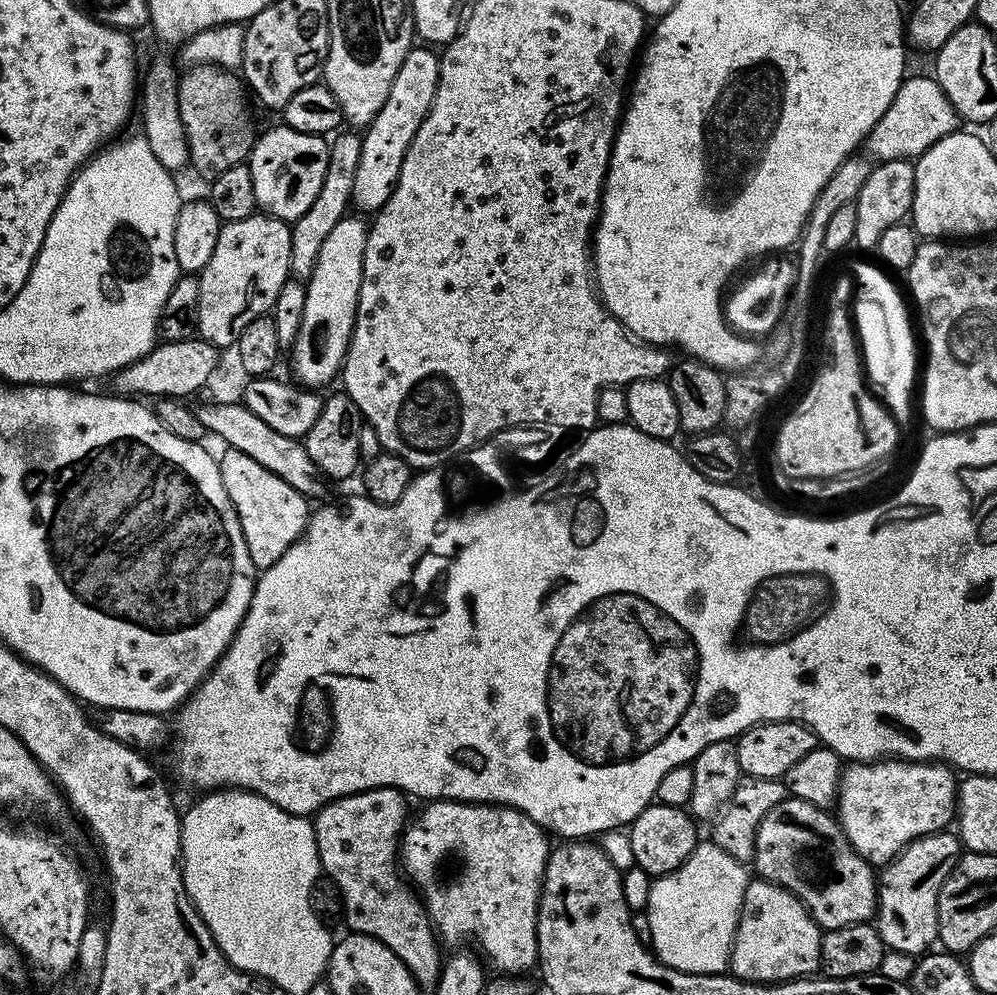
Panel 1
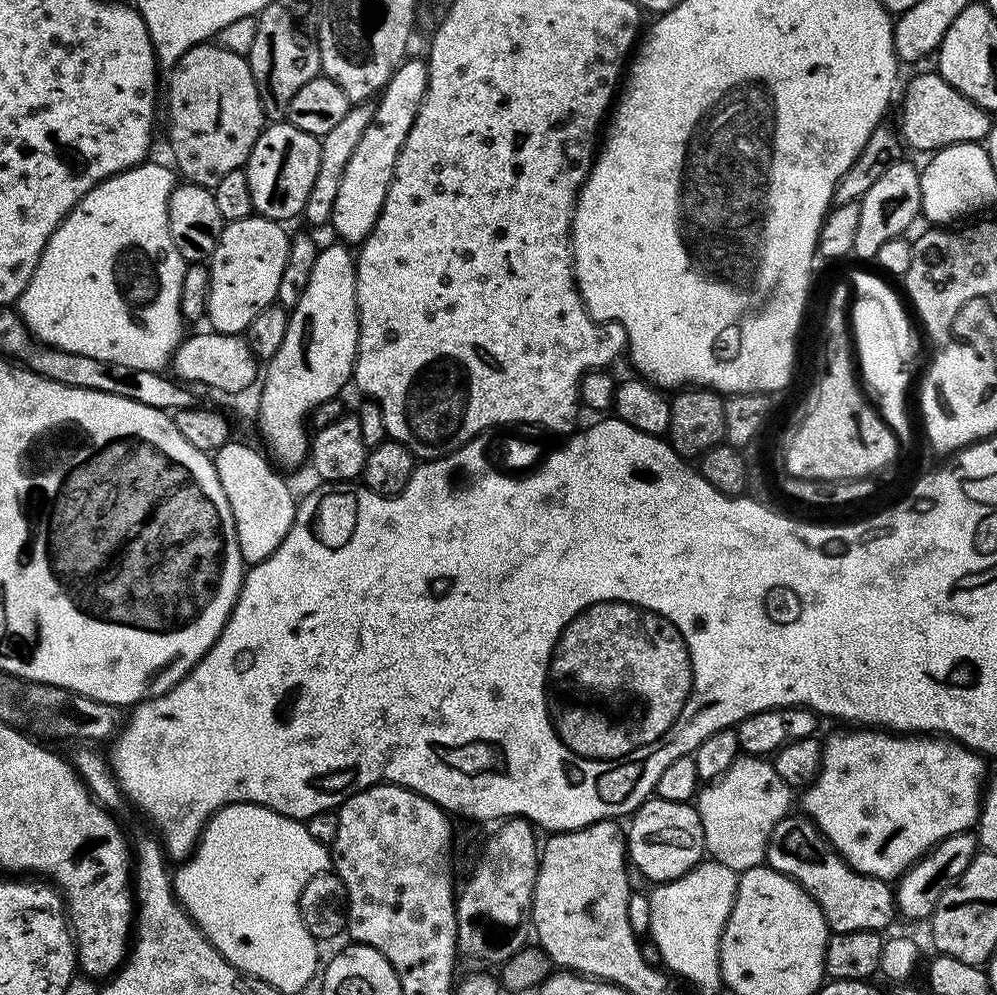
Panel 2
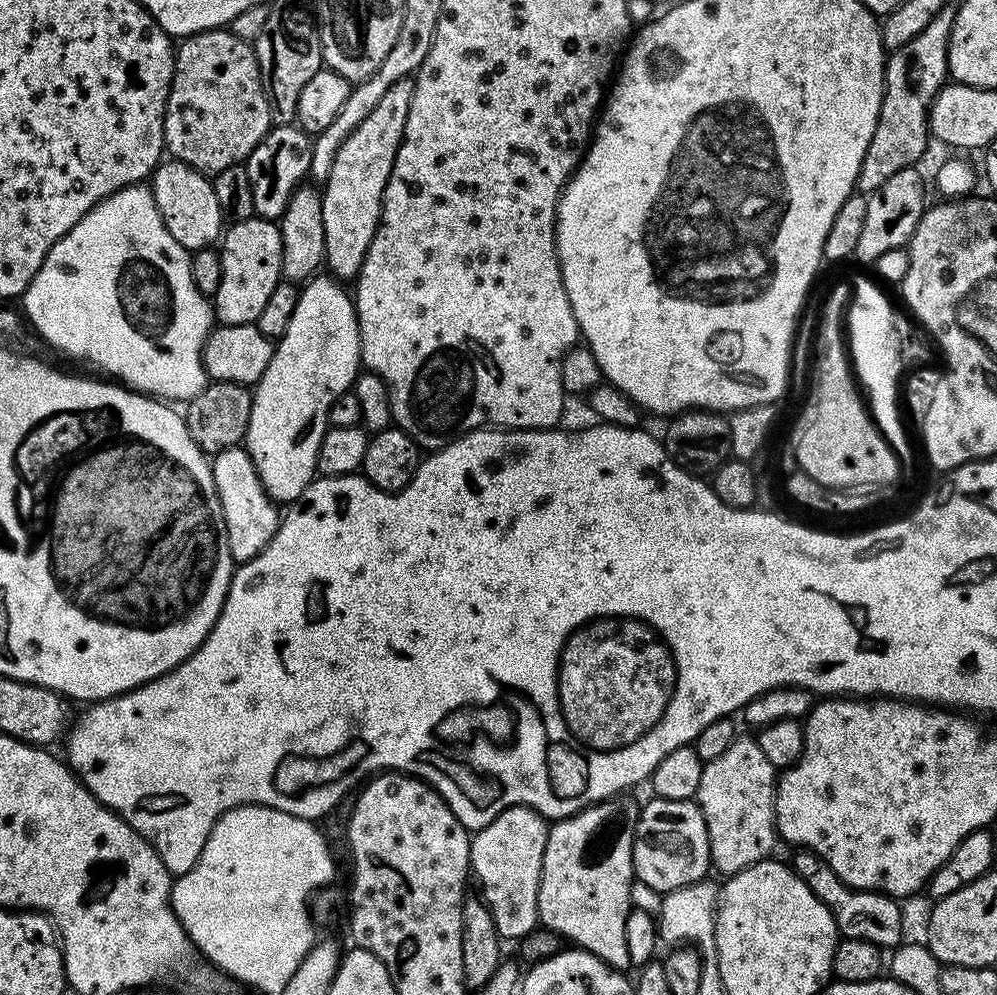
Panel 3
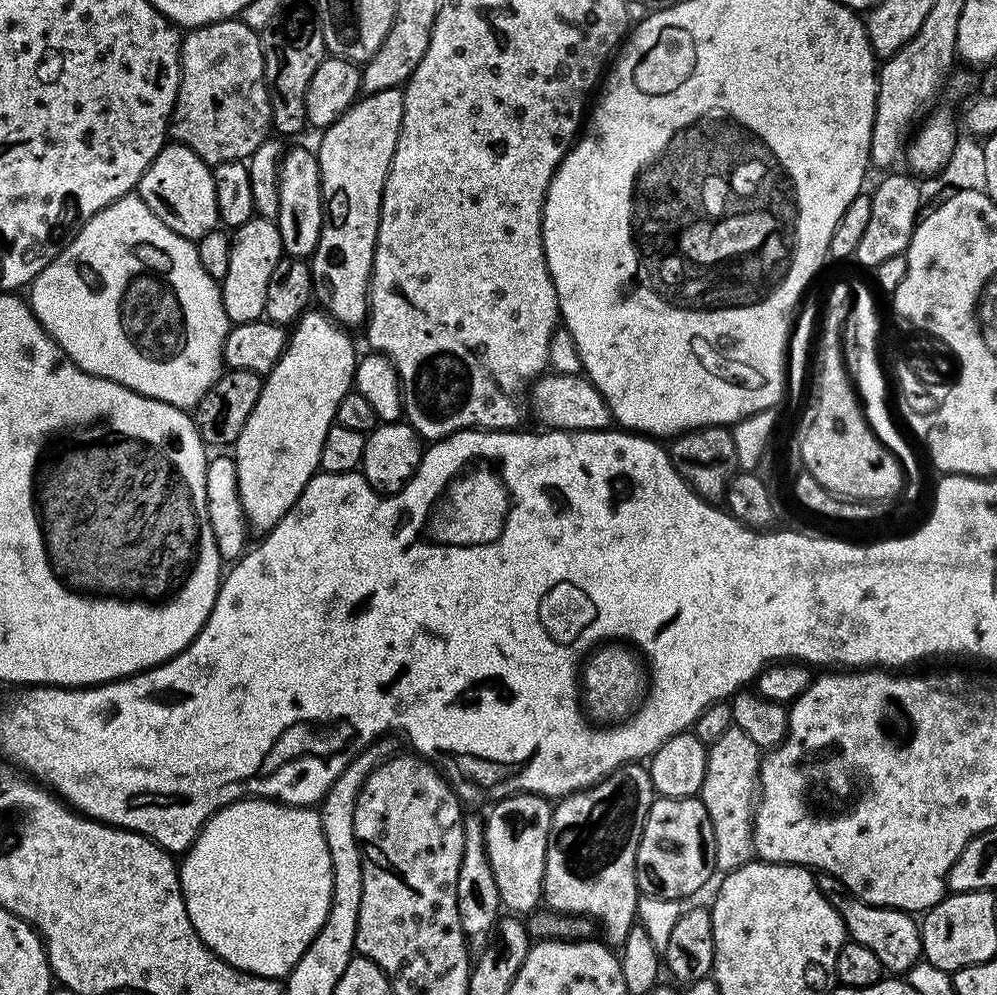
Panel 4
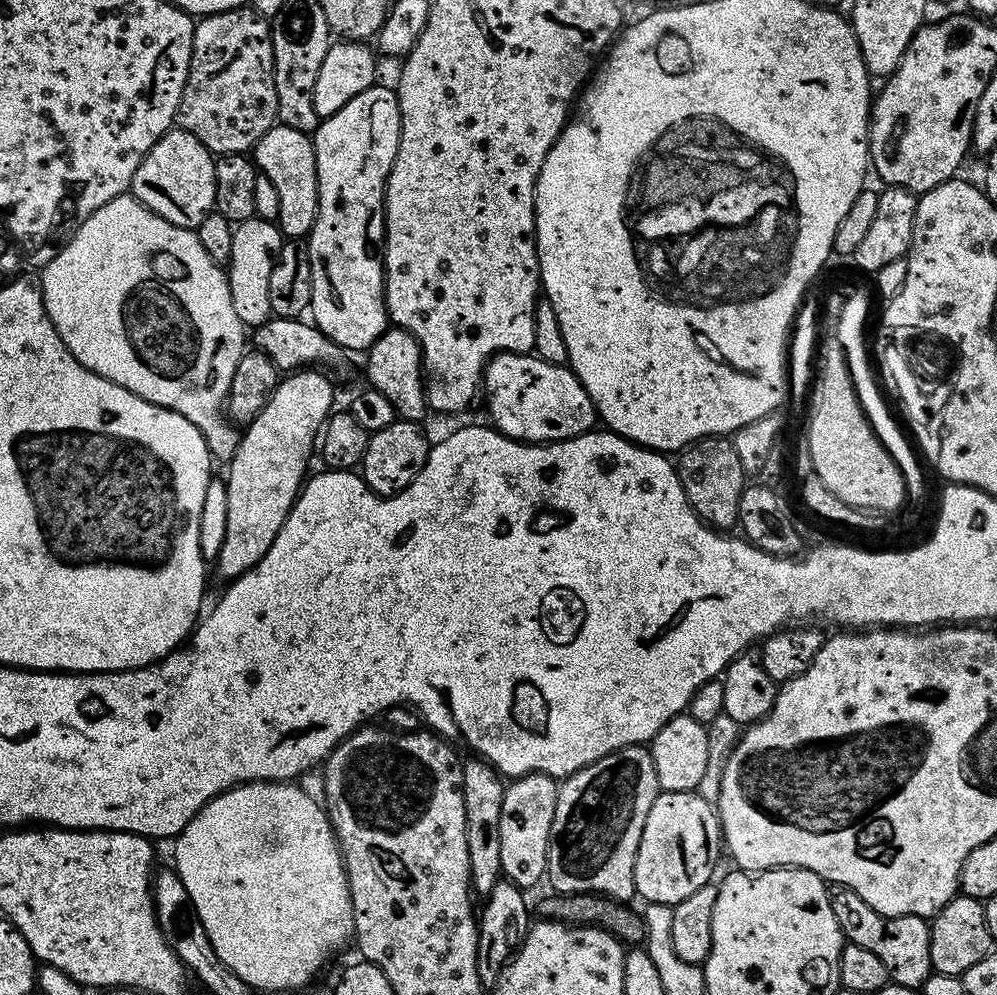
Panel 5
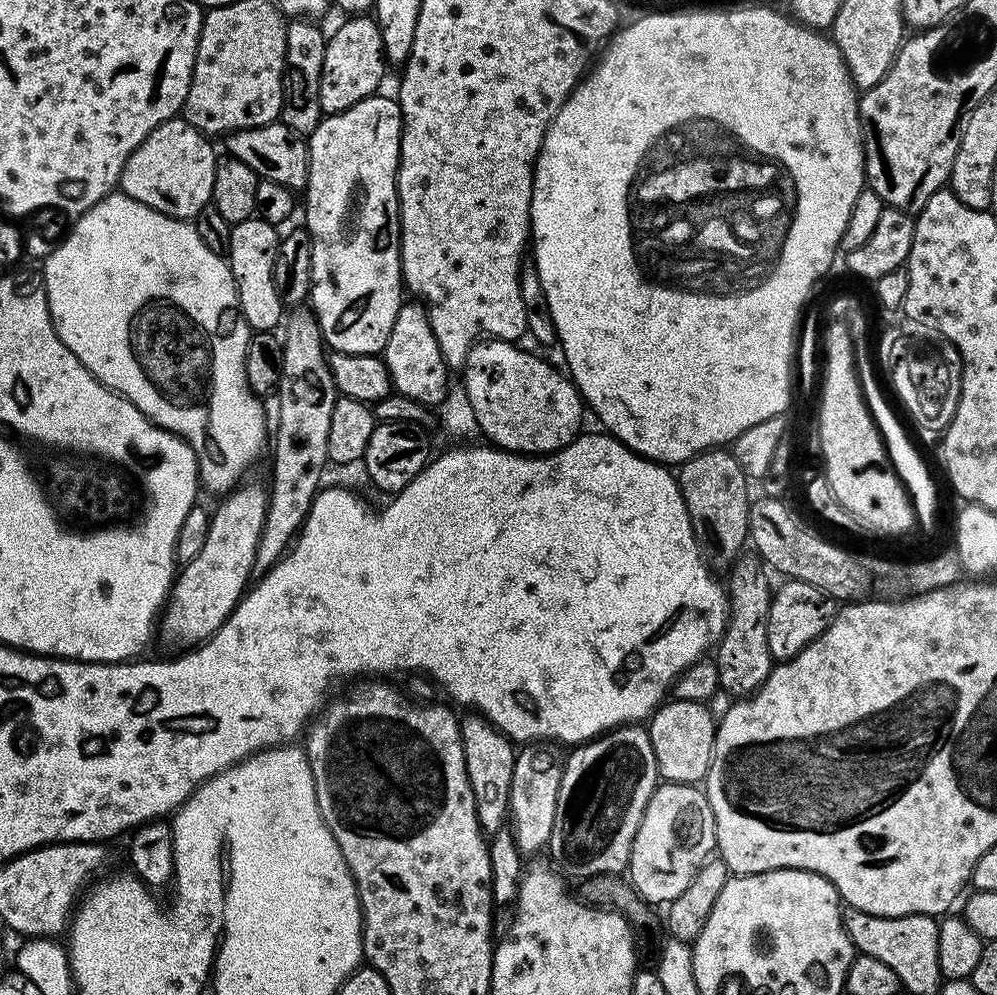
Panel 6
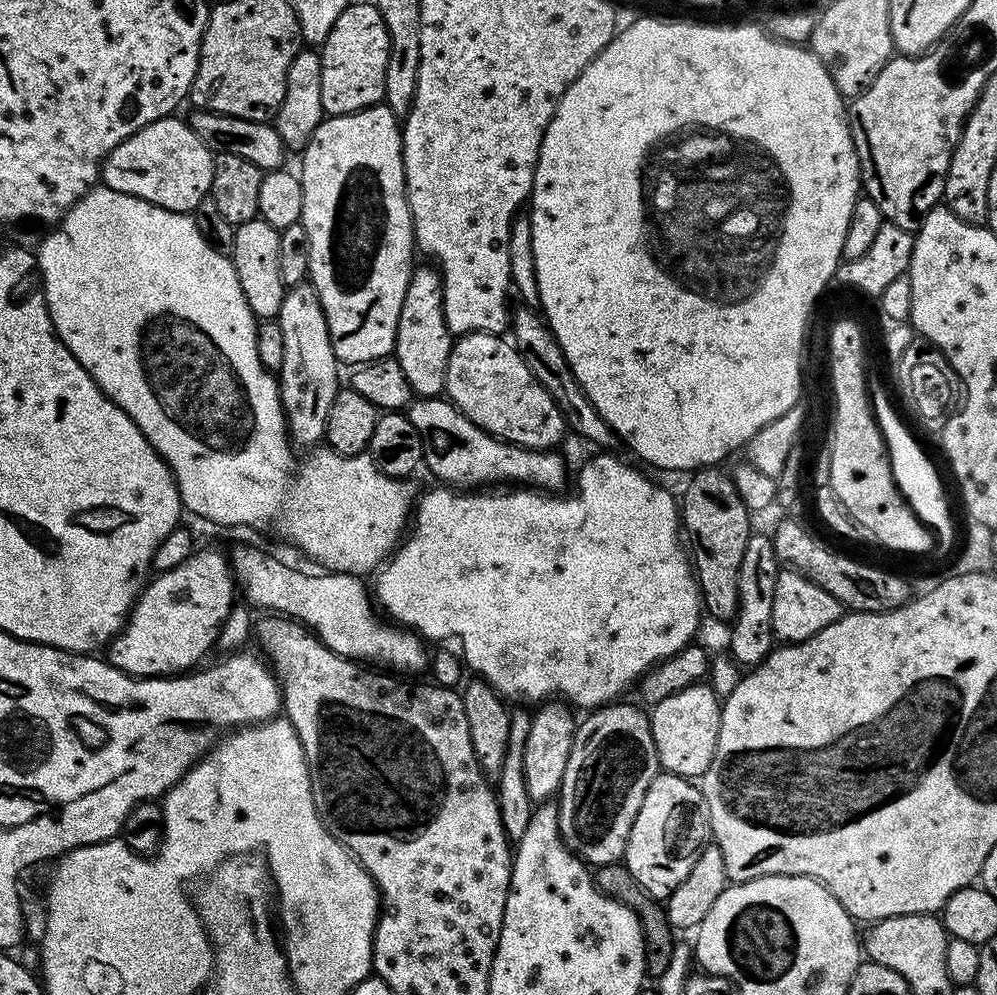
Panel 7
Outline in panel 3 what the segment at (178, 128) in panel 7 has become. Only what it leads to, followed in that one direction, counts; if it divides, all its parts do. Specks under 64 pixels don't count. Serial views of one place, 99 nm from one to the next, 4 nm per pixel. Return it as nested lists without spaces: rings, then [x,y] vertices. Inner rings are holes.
[[[168,158],[152,173],[150,187],[166,230],[174,234],[174,242],[178,242],[183,248],[195,250],[211,248],[221,239],[226,221],[218,210],[218,197],[214,194],[214,186],[209,177],[186,166],[181,160]]]

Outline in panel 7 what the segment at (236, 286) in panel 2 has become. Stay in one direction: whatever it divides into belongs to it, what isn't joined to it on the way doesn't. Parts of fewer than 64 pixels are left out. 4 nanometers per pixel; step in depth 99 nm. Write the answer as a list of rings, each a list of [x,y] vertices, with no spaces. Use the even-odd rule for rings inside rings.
[[[259,218],[237,224],[235,229],[234,246],[230,253],[230,259],[238,274],[242,294],[246,294],[246,302],[250,306],[253,316],[260,320],[275,320],[282,307],[286,291],[286,286],[282,282],[282,270],[278,270],[280,229],[270,226],[270,222]]]

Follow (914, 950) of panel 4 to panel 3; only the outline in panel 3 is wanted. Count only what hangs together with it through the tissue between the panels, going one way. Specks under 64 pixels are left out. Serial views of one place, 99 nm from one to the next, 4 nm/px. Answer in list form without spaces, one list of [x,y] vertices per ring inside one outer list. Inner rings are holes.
[[[800,850],[797,856],[790,860],[793,872],[810,886],[810,890],[819,900],[832,911],[837,933],[843,939],[858,938],[878,946],[881,950],[892,950],[905,939],[904,916],[895,899],[885,896],[882,892],[862,892],[843,884],[834,874],[834,870],[815,852]]]

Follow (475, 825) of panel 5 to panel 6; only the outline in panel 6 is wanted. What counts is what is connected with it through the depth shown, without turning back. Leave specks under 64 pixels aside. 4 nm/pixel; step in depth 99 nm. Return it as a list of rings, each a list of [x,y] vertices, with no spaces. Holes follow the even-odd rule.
[[[468,714],[460,720],[462,754],[466,758],[466,774],[470,778],[470,790],[474,790],[480,828],[493,834],[505,827],[509,819],[510,782],[514,782],[514,762],[517,749],[513,741],[502,735],[489,720],[479,714]]]

